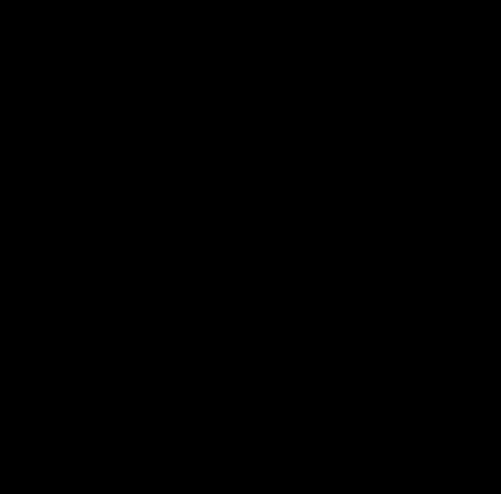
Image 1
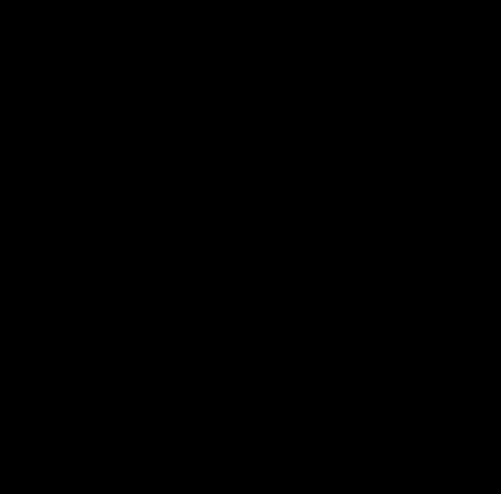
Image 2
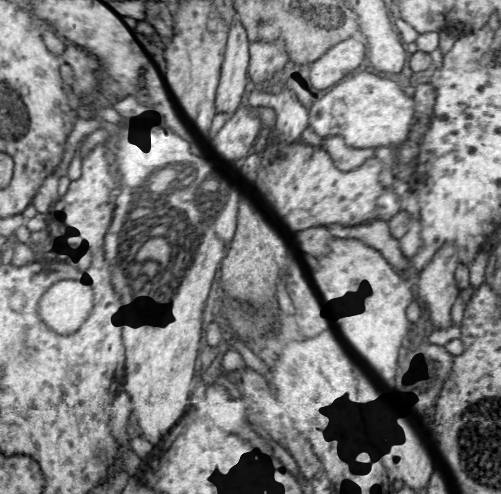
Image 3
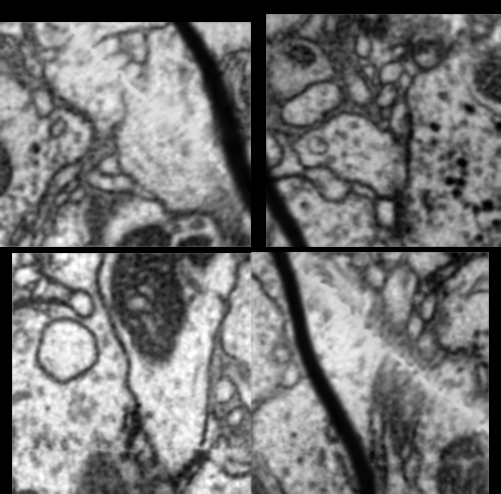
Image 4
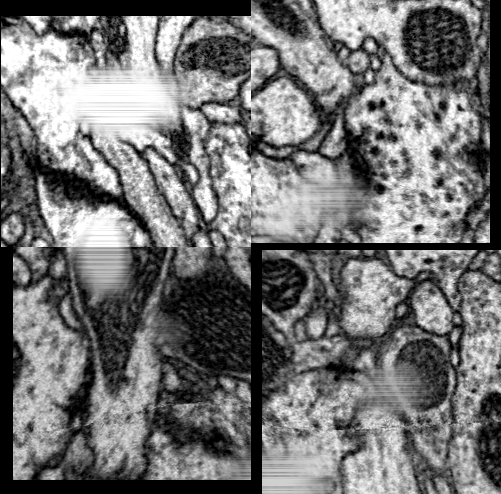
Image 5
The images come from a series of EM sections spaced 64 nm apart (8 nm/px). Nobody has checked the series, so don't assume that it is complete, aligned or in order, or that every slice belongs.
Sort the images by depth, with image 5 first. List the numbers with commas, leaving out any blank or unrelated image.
5, 3, 4

